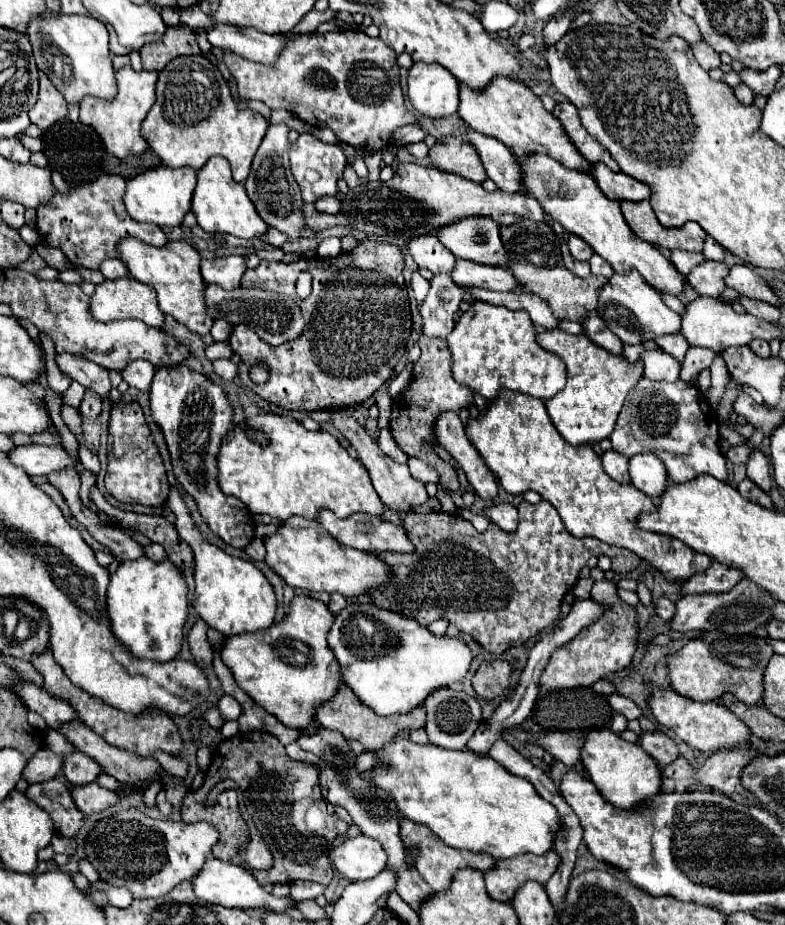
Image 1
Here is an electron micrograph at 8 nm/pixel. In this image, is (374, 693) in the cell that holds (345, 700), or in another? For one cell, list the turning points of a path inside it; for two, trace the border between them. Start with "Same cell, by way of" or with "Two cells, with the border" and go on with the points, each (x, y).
Two cells, with the border (345, 685), (348, 685), (349, 689), (352, 689), (353, 693), (356, 693), (356, 696), (369, 709), (374, 710), (380, 716), (407, 714), (410, 711)

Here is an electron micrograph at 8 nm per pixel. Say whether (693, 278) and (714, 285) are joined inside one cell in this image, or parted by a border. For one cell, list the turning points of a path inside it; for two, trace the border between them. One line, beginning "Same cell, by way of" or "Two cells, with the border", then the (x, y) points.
Same cell, by way of (705, 272)

